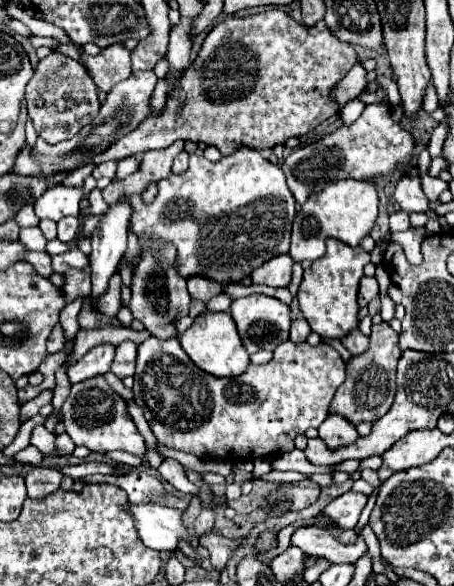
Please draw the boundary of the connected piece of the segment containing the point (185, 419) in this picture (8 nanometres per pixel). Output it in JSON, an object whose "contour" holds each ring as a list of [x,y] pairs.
{"contour":[[[149,337],[139,345],[137,371],[133,377],[135,403],[143,409],[153,435],[161,443],[185,453],[193,453],[199,459],[237,461],[241,457],[257,459],[293,451],[293,441],[297,435],[305,433],[309,427],[319,427],[321,421],[325,421],[335,389],[345,381],[345,363],[327,343],[311,347],[309,343],[283,341],[267,365],[249,365],[241,377],[219,379],[193,365],[177,339],[163,341]]]}

